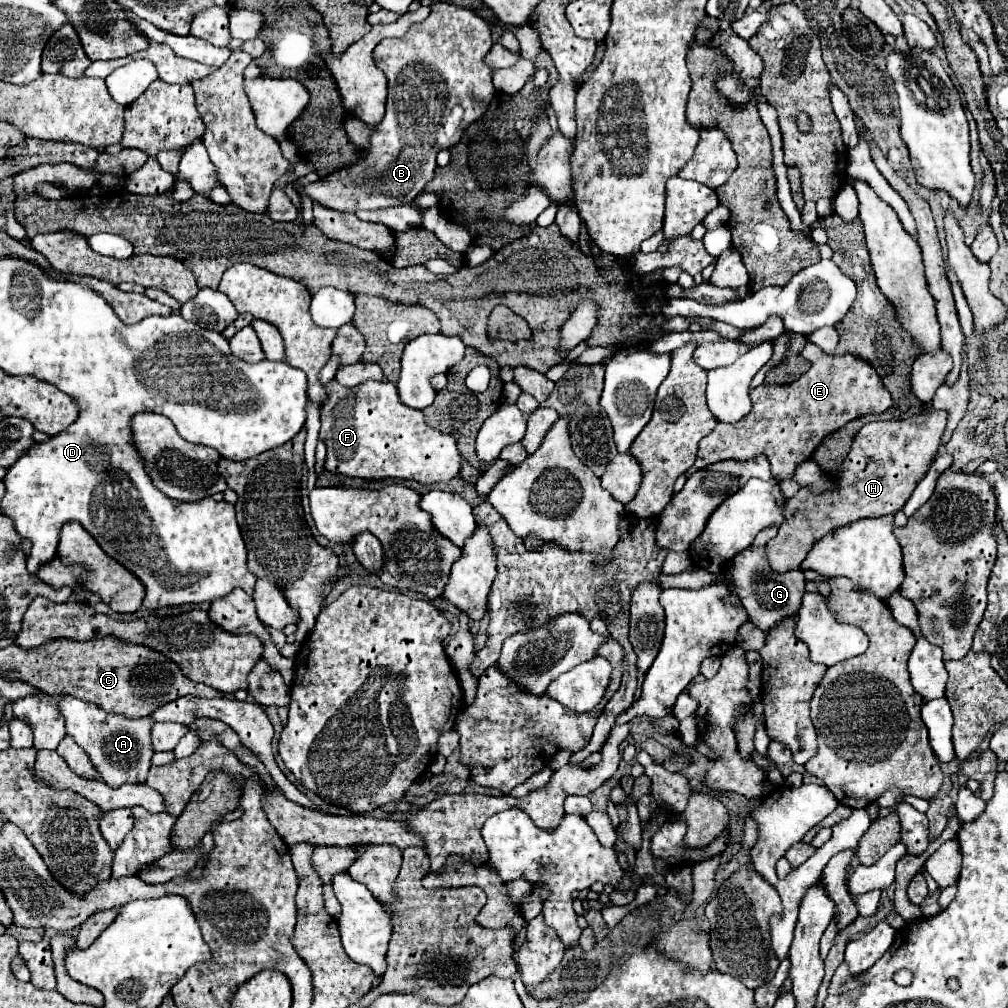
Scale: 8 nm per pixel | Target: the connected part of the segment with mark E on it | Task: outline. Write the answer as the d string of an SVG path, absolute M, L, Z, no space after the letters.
M807 343L803 357L811 361L811 369L789 385L759 385L749 391L753 409L737 423L719 423L701 443L695 465L687 477L711 463L723 459L749 461L765 455L771 463L771 475L777 481L793 479L797 465L807 461L821 441L845 423L861 415L881 415L893 407L889 391L883 387L879 375L853 355L827 355L821 347Z

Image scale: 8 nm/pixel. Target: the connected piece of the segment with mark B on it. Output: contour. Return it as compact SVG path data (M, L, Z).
M435 3L431 5L431 13L425 21L421 23L415 23L409 27L409 31L399 37L399 39L383 39L377 47L375 47L375 63L377 67L385 73L387 81L389 81L389 95L387 95L387 109L385 109L385 117L381 119L381 123L373 125L371 129L371 139L369 139L369 149L367 153L357 159L355 163L351 163L349 167L343 167L315 183L309 183L305 187L299 187L297 185L297 193L299 195L305 195L309 197L311 201L323 205L323 207L329 207L329 209L335 209L335 211L345 211L345 213L355 213L359 209L385 209L385 207L397 207L397 205L409 205L421 191L423 187L433 179L433 171L435 171L435 155L437 151L441 149L449 149L453 143L457 143L457 139L461 137L461 131L465 125L477 121L483 113L485 113L485 105L491 101L493 93L495 93L495 87L491 83L491 69L487 67L485 63L485 55L489 53L489 47L493 45L493 39L491 39L491 31L489 31L489 25L473 11L473 9L467 9L467 7L459 7L459 5L453 5L453 3Z

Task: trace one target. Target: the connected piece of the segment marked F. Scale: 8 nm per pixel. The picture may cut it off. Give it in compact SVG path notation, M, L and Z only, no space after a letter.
M335 379L327 385L329 399L321 405L321 431L319 437L327 445L325 469L333 473L343 473L347 477L361 479L413 479L423 485L451 481L459 475L461 455L457 451L455 439L441 431L433 431L423 419L423 411L405 407L397 395L397 387L391 381L367 381L357 387L343 387Z

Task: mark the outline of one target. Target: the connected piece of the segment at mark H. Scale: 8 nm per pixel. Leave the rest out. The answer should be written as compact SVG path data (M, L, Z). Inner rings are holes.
M931 411L911 415L909 419L863 425L843 459L841 475L835 477L835 487L823 493L815 493L811 487L801 487L797 495L787 501L785 523L779 527L777 537L765 545L769 567L777 573L799 569L813 545L827 533L859 519L897 513L931 467L947 427L947 417L947 411Z

